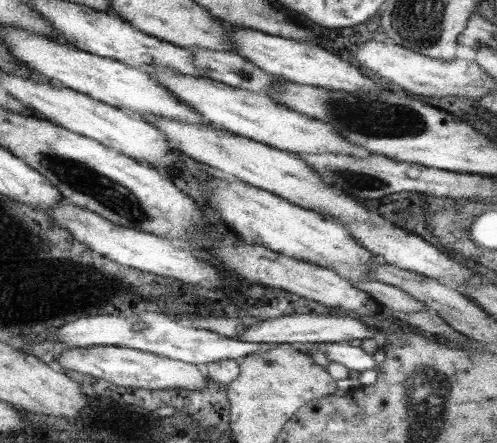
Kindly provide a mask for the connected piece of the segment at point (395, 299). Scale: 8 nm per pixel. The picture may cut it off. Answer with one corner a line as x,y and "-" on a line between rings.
375,279
359,280
359,282
353,282
353,285
360,288
360,290
364,290
374,302
378,302
380,306
386,308
389,312
405,312
408,314
428,307
424,302
416,300
414,296
410,296
404,290

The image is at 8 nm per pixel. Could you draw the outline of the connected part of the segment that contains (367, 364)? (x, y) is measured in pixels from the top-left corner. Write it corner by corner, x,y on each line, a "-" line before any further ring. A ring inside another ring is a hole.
306,342
292,344
300,352
311,354
313,349
322,351
329,361
338,362
350,370
364,372
364,370
374,370
378,364
374,355
368,354
361,347
346,343
336,342

